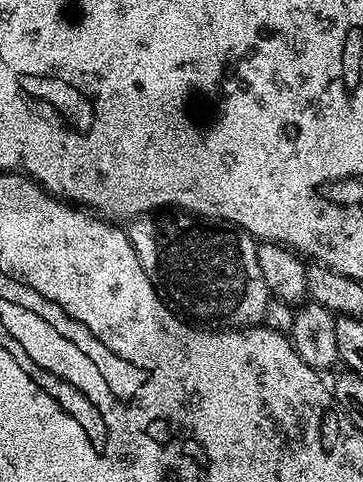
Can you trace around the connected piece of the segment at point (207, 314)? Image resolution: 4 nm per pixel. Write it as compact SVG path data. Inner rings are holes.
M160 209L139 215L126 224L125 230L145 277L150 279L156 295L176 315L211 329L238 329L264 322L269 292L265 277L261 277L261 265L257 265L256 240L246 231L222 221L204 221L200 216L178 209Z

